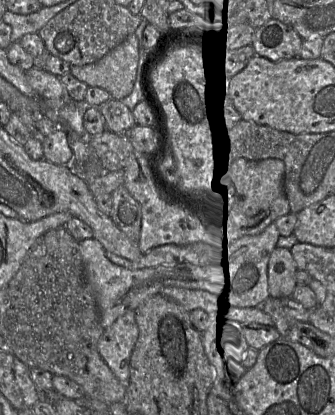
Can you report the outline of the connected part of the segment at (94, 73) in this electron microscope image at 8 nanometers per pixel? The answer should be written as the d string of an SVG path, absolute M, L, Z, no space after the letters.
M130 34L100 60L86 65L73 65L70 73L91 87L108 91L113 99L122 100L134 87L139 60L139 38Z

